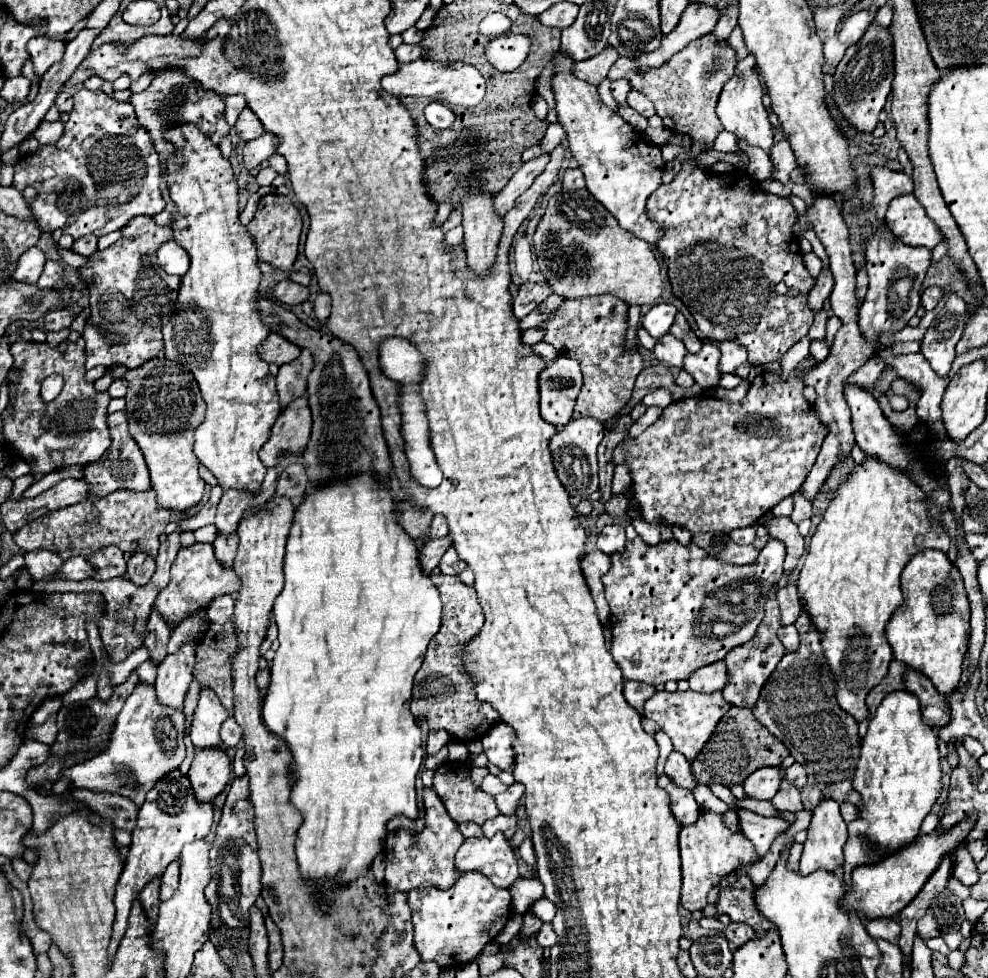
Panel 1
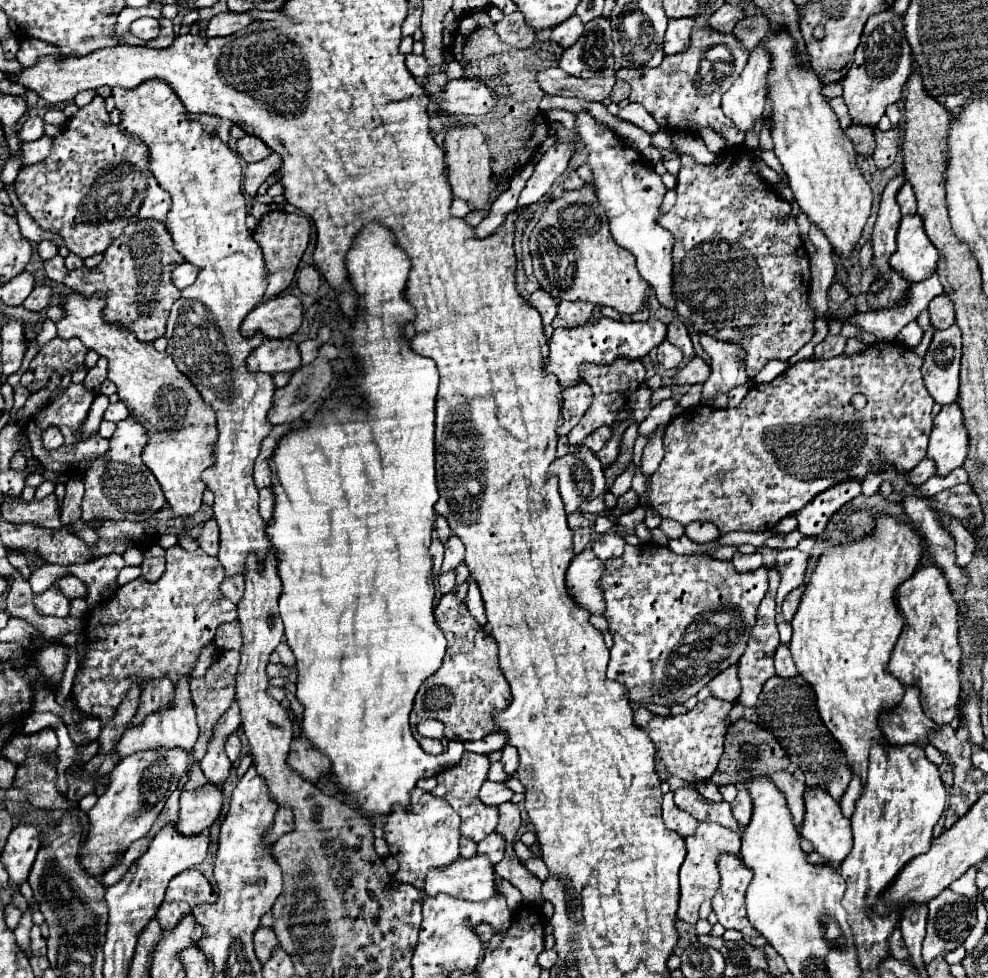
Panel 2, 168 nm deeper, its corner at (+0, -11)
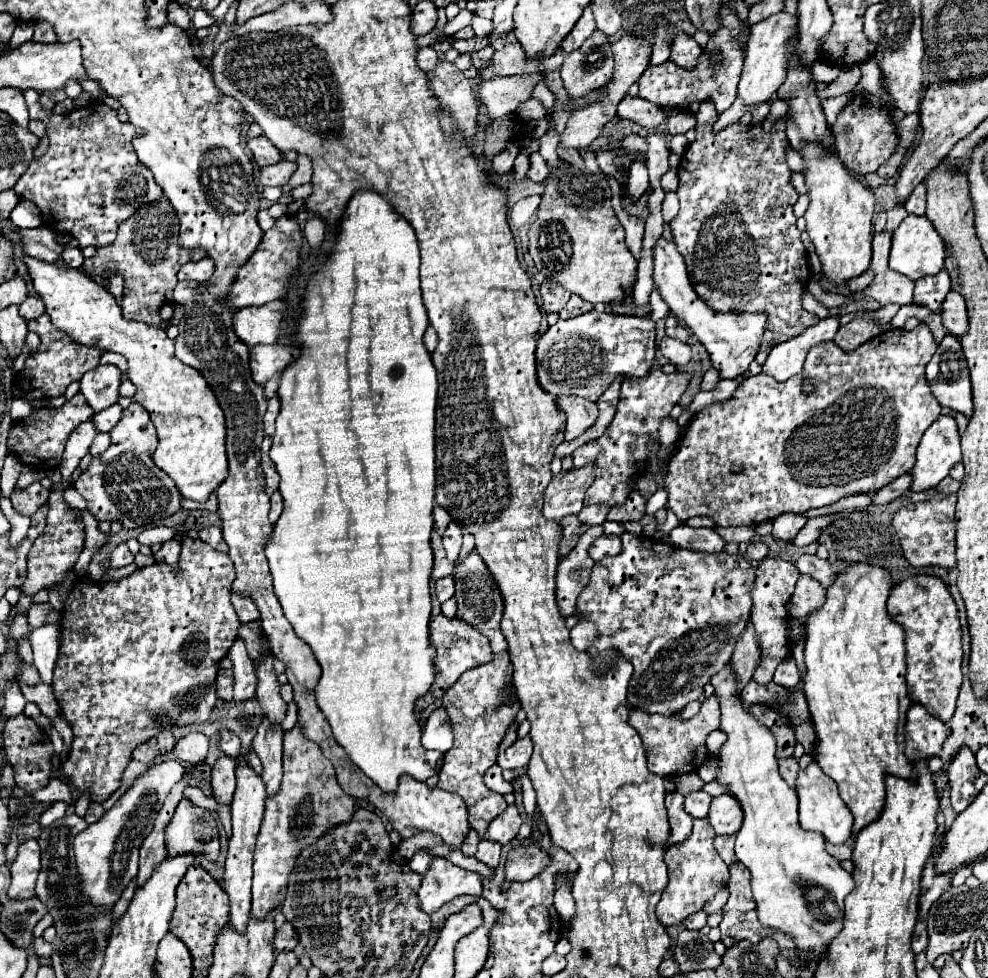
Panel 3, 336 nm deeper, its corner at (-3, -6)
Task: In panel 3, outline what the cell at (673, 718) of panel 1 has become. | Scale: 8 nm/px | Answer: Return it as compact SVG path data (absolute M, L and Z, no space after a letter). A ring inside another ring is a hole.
M711 695L703 703L701 711L691 719L665 717L665 715L657 715L657 713L649 715L645 711L633 709L633 711L629 711L629 723L643 739L651 773L661 775L661 777L677 777L677 775L685 775L685 773L695 773L707 759L707 749L705 749L707 735L719 727L717 697Z

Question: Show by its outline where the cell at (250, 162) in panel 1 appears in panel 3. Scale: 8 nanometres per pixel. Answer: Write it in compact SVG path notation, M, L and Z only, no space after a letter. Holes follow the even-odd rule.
M281 159L281 163L261 169L259 181L261 181L261 185L279 185L281 187L281 185L285 185L291 179L295 169L297 169L297 163Z

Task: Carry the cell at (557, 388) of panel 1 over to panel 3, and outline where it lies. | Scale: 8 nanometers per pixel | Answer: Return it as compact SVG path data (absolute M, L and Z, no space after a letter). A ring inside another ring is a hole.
M561 395L555 399L555 403L557 403L557 409L567 415L567 429L565 429L567 441L577 439L597 421L597 405L589 403L587 399L573 397L573 395Z

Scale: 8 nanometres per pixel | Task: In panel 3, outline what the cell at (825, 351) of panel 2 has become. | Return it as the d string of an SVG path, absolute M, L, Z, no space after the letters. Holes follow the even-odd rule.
M861 317L861 319L853 319L845 327L841 327L835 335L835 343L843 351L855 351L859 345L867 343L869 339L873 339L881 333L883 333L883 329L881 329L879 321L875 321L873 317Z

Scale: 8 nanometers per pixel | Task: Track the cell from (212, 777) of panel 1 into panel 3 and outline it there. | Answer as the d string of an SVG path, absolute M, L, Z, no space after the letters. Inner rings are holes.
M181 801L165 829L165 847L171 857L191 853L191 855L201 855L213 863L219 857L219 831L215 817L211 819L211 813L207 809L201 809L191 801Z

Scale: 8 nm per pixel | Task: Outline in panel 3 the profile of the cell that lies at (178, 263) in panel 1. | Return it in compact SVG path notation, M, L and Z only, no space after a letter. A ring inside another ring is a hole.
M205 257L205 259L197 261L197 263L187 263L185 267L181 267L181 271L179 271L177 277L179 277L181 281L191 279L191 281L203 283L203 281L209 281L209 279L211 279L213 271L215 271L215 263L213 263L213 259Z

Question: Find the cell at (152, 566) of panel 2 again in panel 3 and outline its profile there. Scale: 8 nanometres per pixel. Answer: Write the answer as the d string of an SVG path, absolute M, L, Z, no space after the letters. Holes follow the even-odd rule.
M171 539L167 543L161 545L161 549L155 553L155 559L159 563L167 563L177 571L177 563L179 563L179 553L181 553L181 541Z

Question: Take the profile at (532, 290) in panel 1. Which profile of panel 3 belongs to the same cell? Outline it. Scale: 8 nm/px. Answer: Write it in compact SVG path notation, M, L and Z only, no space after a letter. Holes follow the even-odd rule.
M545 281L541 285L541 301L543 301L543 309L547 313L559 313L567 301L569 301L571 293L567 289L563 289L561 285L553 283L553 281Z

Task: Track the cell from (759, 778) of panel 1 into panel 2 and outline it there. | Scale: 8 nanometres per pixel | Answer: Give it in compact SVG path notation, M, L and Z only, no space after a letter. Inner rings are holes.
M746 788L738 792L736 800L732 802L732 810L734 810L734 818L738 820L738 824L746 826L750 822L750 818L752 818L752 796Z

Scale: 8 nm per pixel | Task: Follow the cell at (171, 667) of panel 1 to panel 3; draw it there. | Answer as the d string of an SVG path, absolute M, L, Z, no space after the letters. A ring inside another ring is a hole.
M189 733L175 743L173 751L167 753L165 759L179 759L181 763L197 769L207 759L207 747L209 747L209 739L205 735Z

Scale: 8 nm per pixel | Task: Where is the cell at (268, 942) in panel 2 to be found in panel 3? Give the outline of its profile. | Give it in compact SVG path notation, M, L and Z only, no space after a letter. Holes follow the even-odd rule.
M283 923L283 927L275 933L273 945L275 945L275 953L283 953L283 951L293 951L299 943L299 935L295 931L295 927L291 923Z

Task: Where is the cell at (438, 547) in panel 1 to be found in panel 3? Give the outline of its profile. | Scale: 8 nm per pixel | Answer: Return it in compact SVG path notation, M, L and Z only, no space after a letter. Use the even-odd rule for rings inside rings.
M449 523L449 527L443 533L443 547L447 553L447 559L451 563L457 561L459 549L461 549L461 527L457 523Z

